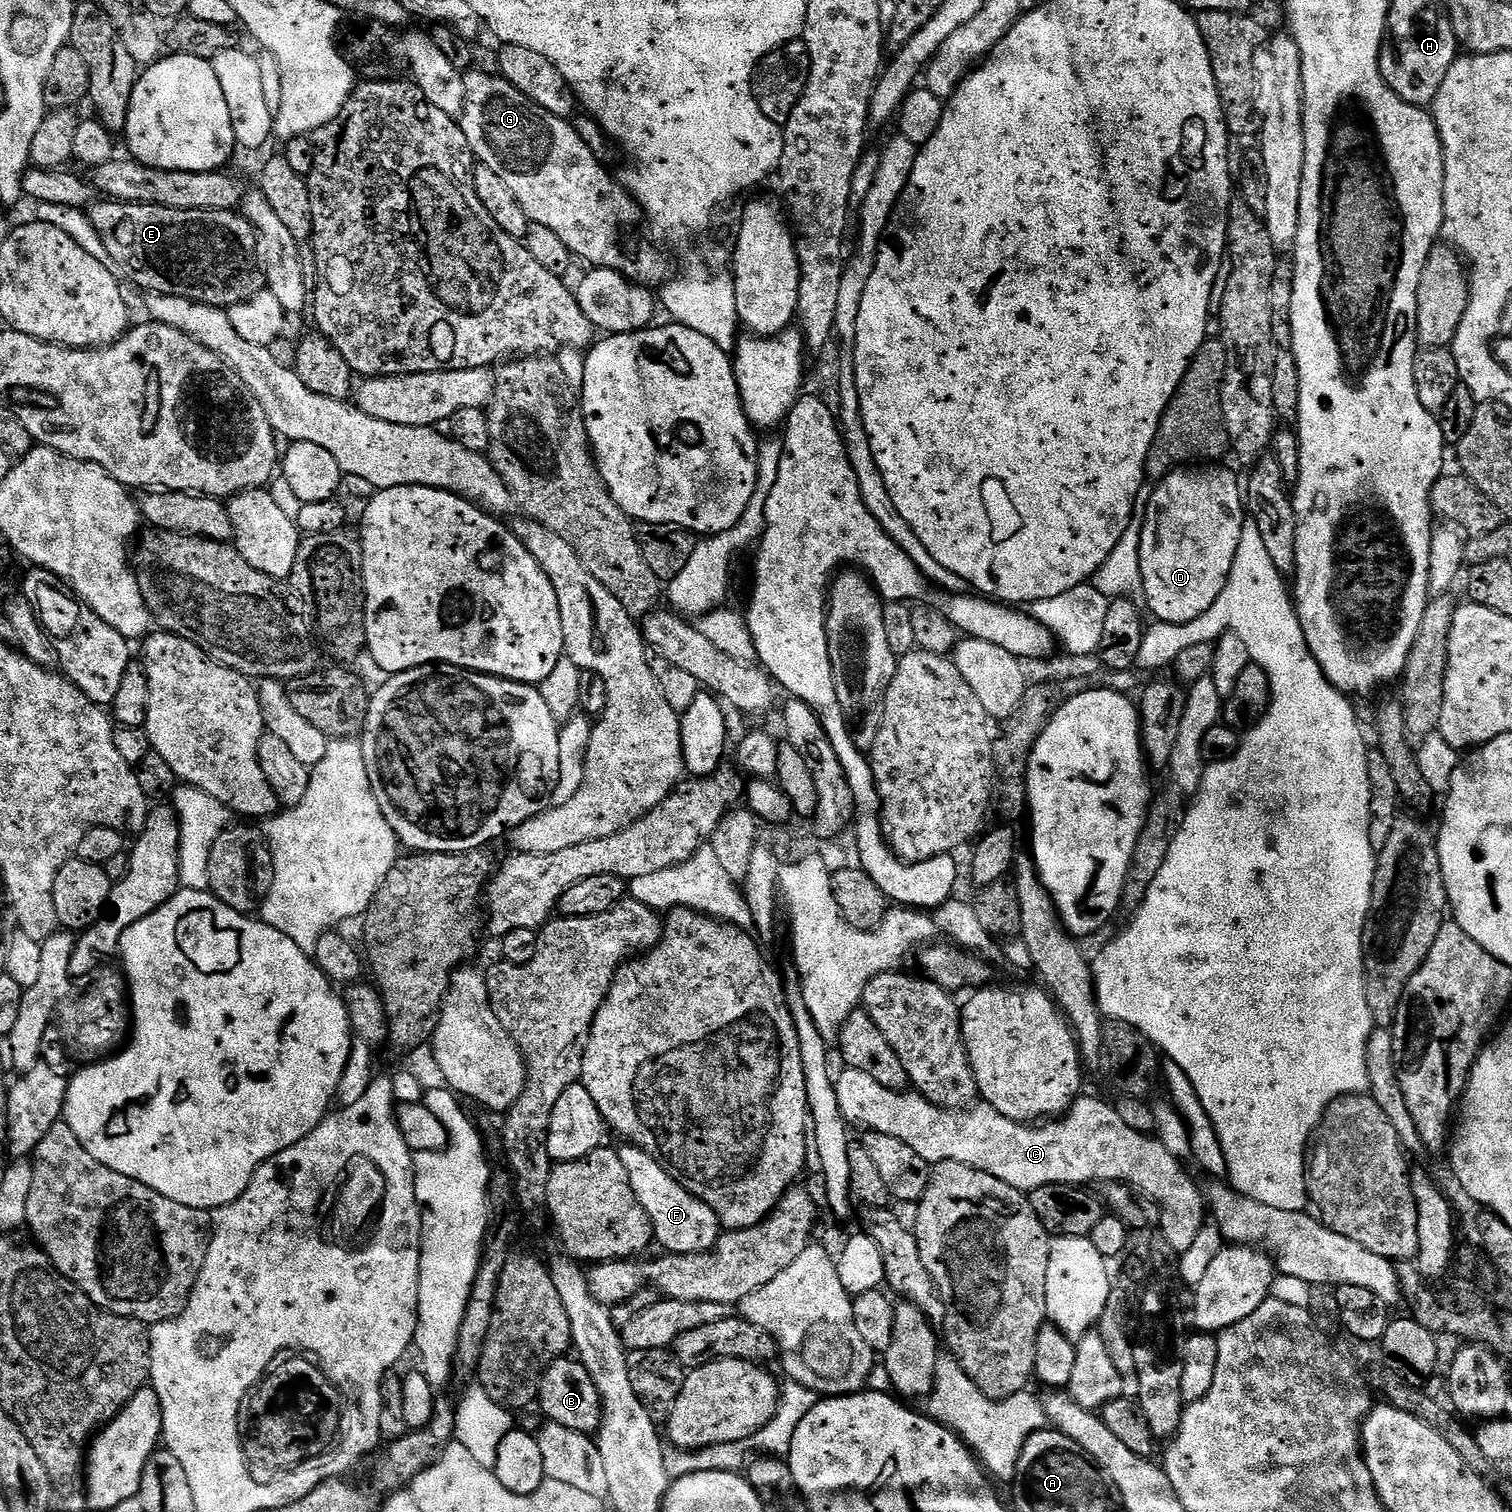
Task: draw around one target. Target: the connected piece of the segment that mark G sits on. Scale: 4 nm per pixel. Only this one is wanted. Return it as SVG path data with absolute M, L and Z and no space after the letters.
M469 70L464 73L464 85L466 100L458 123L466 134L473 157L479 163L490 166L490 170L502 178L502 183L512 191L514 198L518 198L518 206L526 210L529 222L546 226L546 230L558 234L573 257L577 261L585 260L592 268L609 268L620 272L627 280L633 280L643 288L663 285L669 279L670 271L662 253L644 248L637 254L636 260L632 256L624 256L620 235L642 220L640 205L629 196L619 179L612 180L609 169L600 164L599 158L590 152L590 146L582 142L572 122L563 116L550 114L550 110L542 110L542 106L530 102L522 90L514 90L514 86L510 86L510 82L506 82L501 75L491 76Z

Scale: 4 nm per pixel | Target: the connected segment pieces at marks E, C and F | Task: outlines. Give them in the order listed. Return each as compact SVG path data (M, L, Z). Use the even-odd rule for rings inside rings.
M107 198L93 203L91 207L87 209L87 214L90 218L90 222L94 226L94 230L98 230L98 234L106 246L106 251L110 254L110 258L114 258L114 262L116 263L115 271L119 273L125 281L128 279L130 283L137 284L140 288L145 288L145 293L155 294L157 296L177 296L178 298L186 298L187 300L198 302L199 304L205 304L211 308L227 310L234 307L235 304L246 302L250 298L257 296L259 292L265 291L266 281L264 279L264 269L261 268L258 259L258 237L256 235L256 228L243 214L237 214L232 210L219 212L213 208L210 210L170 210L166 206L121 204L119 200L109 200Z
M845 1067L844 1073L838 1076L836 1080L836 1093L838 1094L838 1106L842 1106L842 1114L848 1119L849 1125L856 1126L861 1124L861 1129L871 1130L873 1132L881 1132L890 1138L898 1138L902 1142L906 1142L906 1146L910 1146L918 1154L922 1154L922 1158L926 1158L929 1164L937 1164L938 1162L962 1162L966 1166L974 1166L978 1170L982 1170L986 1174L994 1174L994 1178L1002 1178L1002 1182L1006 1182L1010 1186L1017 1188L1019 1192L1031 1194L1034 1190L1038 1190L1038 1186L1050 1186L1051 1184L1074 1184L1077 1186L1092 1186L1097 1182L1119 1182L1121 1184L1130 1184L1134 1188L1145 1192L1147 1196L1151 1196L1154 1202L1158 1202L1160 1207L1160 1227L1159 1231L1164 1232L1167 1241L1174 1246L1174 1250L1180 1254L1190 1249L1194 1245L1194 1240L1198 1236L1198 1232L1202 1230L1206 1223L1204 1216L1204 1196L1200 1193L1200 1188L1196 1185L1196 1180L1192 1176L1188 1176L1185 1165L1170 1151L1166 1150L1162 1142L1155 1135L1147 1136L1141 1132L1130 1130L1130 1126L1126 1126L1126 1122L1122 1122L1122 1118L1118 1118L1115 1107L1111 1103L1107 1104L1104 1100L1099 1100L1096 1096L1081 1095L1076 1103L1072 1105L1070 1111L1063 1118L1057 1119L1055 1122L1044 1122L1039 1126L1029 1126L1027 1123L1019 1120L1011 1120L1002 1114L998 1114L998 1110L994 1110L991 1106L981 1103L979 1106L969 1107L967 1110L949 1110L940 1108L937 1104L931 1104L925 1096L917 1094L915 1091L908 1090L903 1094L894 1090L886 1090L886 1086L882 1086L882 1082L874 1082L874 1078L870 1078L870 1074L866 1074L857 1068Z
M624 1146L619 1149L619 1154L630 1178L630 1190L634 1190L634 1198L638 1198L642 1210L646 1210L650 1218L655 1243L661 1244L665 1253L677 1256L711 1252L716 1247L716 1240L722 1235L722 1225L716 1217L716 1211L690 1194L690 1190L686 1190L654 1157L642 1149Z

